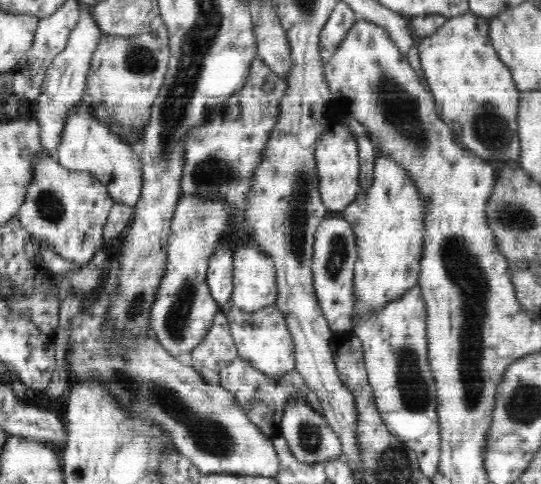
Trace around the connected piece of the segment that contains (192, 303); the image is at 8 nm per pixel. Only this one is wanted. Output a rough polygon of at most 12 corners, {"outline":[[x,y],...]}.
{"outline":[[182,193],[150,334],[173,358],[220,306],[208,263],[232,208]]}

